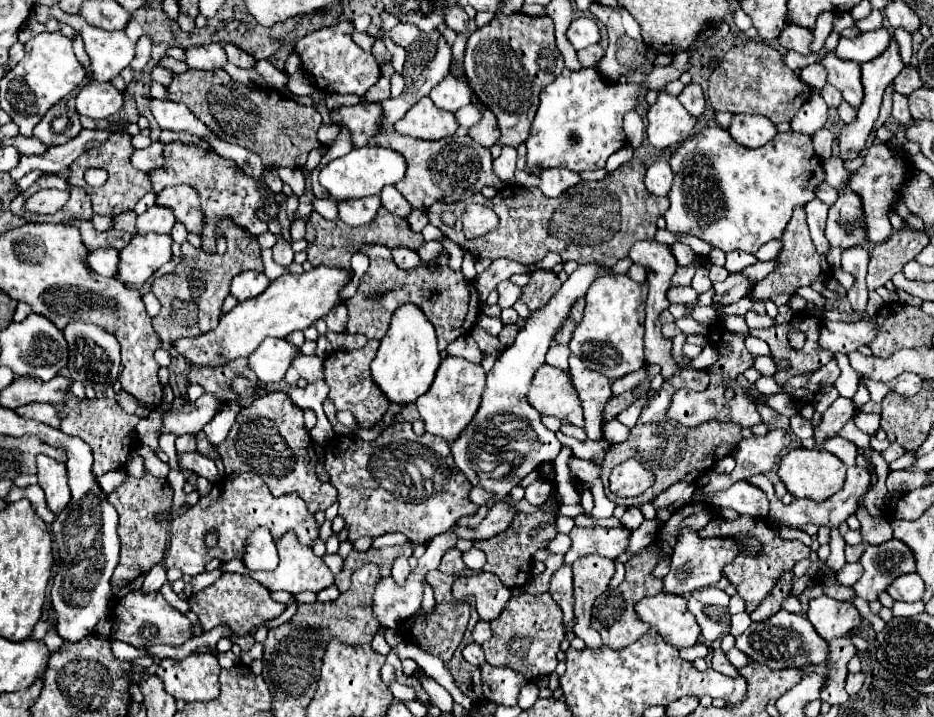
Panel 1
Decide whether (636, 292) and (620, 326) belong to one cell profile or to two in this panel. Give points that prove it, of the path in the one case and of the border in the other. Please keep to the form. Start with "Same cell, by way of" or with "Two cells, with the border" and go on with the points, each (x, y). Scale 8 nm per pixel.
Same cell, by way of (616, 303)

